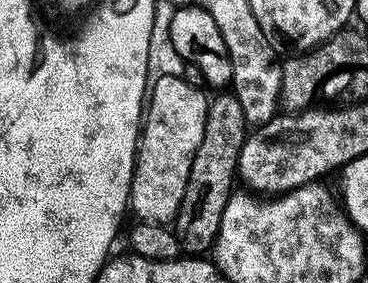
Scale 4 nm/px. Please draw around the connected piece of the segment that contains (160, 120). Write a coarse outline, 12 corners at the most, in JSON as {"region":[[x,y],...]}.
{"region":[[156,86],[132,173],[130,210],[168,226],[186,196],[209,95]]}

